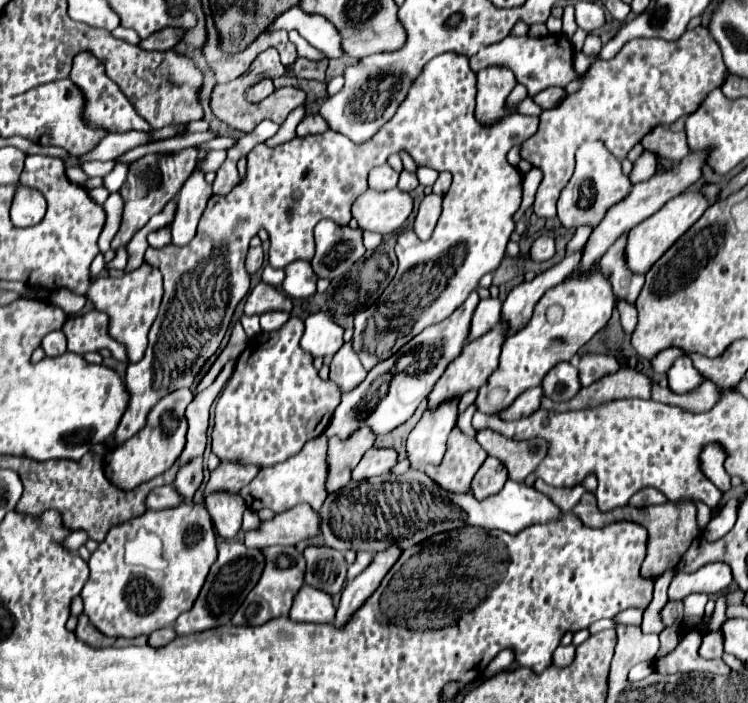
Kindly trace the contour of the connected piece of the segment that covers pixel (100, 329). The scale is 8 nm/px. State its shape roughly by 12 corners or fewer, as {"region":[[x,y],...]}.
{"region":[[98,309],[68,317],[68,351],[110,349],[128,363],[126,347],[110,337],[108,315]]}

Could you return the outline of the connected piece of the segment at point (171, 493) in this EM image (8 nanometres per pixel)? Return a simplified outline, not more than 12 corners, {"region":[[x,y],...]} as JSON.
{"region":[[172,485],[152,489],[148,509],[168,509],[182,503]]}

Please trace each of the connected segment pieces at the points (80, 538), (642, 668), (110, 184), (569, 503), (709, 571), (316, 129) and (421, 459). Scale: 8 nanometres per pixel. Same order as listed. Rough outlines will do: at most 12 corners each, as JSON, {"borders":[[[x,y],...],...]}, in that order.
{"borders":[[[73,531],[64,546],[76,552],[88,539],[85,531]],[[636,665],[628,681],[640,681],[654,671],[654,665]],[[116,163],[104,177],[104,187],[120,191],[130,163]],[[542,479],[534,487],[544,491],[562,509],[570,511],[587,490],[582,485],[574,489],[548,487]],[[708,563],[696,573],[678,573],[668,599],[692,593],[724,593],[732,585],[726,563]],[[310,113],[298,125],[298,135],[328,131],[328,123],[320,113]],[[458,399],[426,411],[412,429],[410,469],[440,465]]]}

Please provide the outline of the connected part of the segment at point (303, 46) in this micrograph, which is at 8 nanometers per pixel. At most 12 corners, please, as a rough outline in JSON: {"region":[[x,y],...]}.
{"region":[[296,30],[288,33],[298,56],[319,62],[324,53],[312,47]]}

